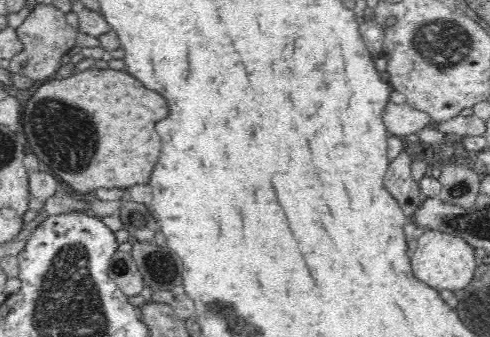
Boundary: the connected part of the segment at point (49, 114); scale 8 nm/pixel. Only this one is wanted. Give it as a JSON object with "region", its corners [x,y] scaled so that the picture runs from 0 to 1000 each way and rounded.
{"region":[[[176,205],[176,211],[155,211],[143,228],[114,234],[112,228],[100,228],[90,237],[90,246],[73,264],[71,276],[53,306],[49,306],[49,323],[43,326],[39,344],[41,371],[37,374],[53,398],[55,430],[59,430],[63,448],[80,472],[88,499],[94,499],[102,513],[110,513],[110,522],[122,537],[124,546],[139,555],[139,543],[159,561],[159,567],[176,567],[176,561],[210,558],[255,558],[259,561],[273,543],[300,543],[302,525],[306,525],[306,507],[314,496],[314,478],[322,466],[322,448],[327,448],[327,407],[314,383],[314,347],[322,359],[322,347],[339,347],[339,300],[318,282],[314,270],[290,258],[290,246],[282,240],[273,226],[267,226],[259,211],[235,211],[233,205]]]}

